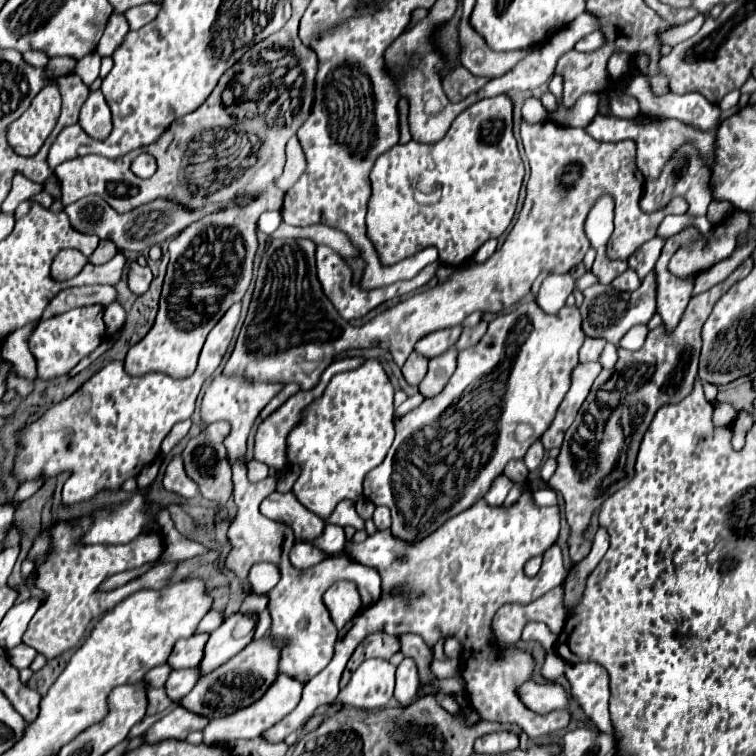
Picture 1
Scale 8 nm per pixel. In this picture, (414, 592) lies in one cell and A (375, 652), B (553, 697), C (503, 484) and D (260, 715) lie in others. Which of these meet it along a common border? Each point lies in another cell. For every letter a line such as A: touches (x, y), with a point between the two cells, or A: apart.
A: touches (357, 646)
B: touches (528, 707)
C: touches (490, 505)
D: touches (288, 713)

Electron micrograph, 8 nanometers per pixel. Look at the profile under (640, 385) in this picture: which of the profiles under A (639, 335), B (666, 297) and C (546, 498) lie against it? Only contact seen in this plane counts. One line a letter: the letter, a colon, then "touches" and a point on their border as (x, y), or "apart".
A: touches (635, 349)
B: touches (679, 320)
C: touches (552, 488)

